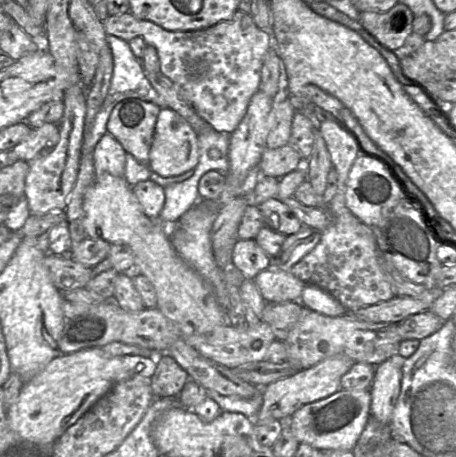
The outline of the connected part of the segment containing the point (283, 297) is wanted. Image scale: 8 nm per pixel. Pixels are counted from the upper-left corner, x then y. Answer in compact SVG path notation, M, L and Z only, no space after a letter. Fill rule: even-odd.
M270 267L255 278L264 300L270 303L300 301L305 283L291 271Z

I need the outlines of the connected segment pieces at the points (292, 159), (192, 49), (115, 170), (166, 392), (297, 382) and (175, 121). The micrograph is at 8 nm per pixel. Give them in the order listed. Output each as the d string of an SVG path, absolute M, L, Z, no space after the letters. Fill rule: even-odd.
M289 143L274 149L266 148L259 163L262 176L276 178L284 177L304 165L303 159Z
M241 11L227 20L196 31L168 31L141 20L131 12L109 15L103 22L106 35L126 42L141 37L158 53L160 71L175 85L182 98L218 132L232 134L244 118L252 96L260 88L263 60L270 49L268 34L257 27L252 17Z
M105 133L93 151L95 175L108 173L115 177L124 177L126 152L122 145L109 133Z
M168 354L158 357L157 368L151 377L154 398L177 397L190 379L188 373Z
M338 355L327 358L317 365L298 371L296 374L278 380L263 388L260 411L253 419L254 424L268 423L273 420L288 420L304 405L324 399L341 390L341 378L355 362L348 356Z
M163 107L157 118L148 166L161 177L174 177L194 170L199 161L198 137L191 125L176 111Z

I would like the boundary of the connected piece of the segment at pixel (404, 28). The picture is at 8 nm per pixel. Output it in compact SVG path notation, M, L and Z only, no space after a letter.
M397 3L386 12L360 11L359 22L382 46L395 51L413 32L414 17L406 5Z

